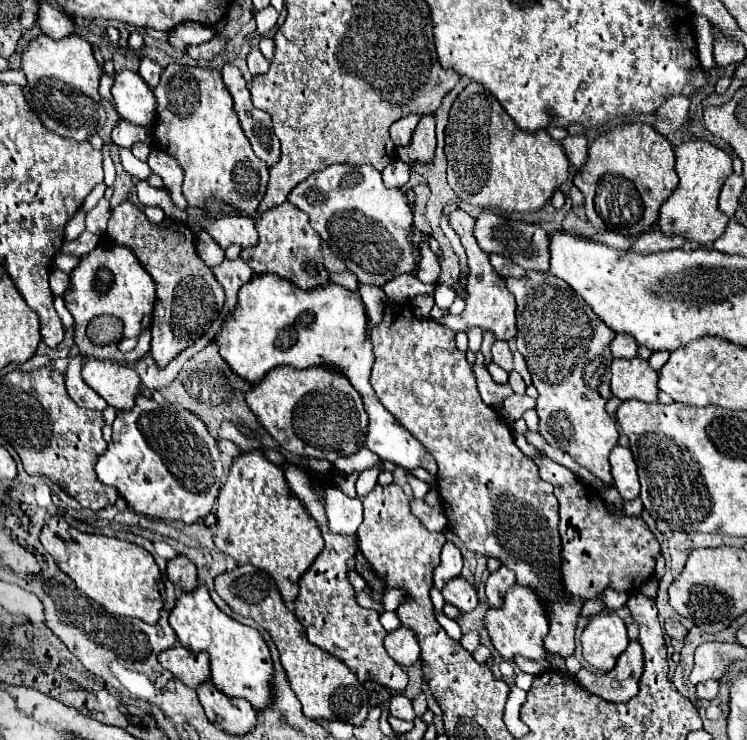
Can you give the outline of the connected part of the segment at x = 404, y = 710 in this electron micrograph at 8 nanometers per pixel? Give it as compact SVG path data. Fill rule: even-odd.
M402 693L392 695L388 709L390 709L390 715L392 717L404 719L404 721L414 721L416 719L416 713L412 709L412 701L406 695L402 695Z

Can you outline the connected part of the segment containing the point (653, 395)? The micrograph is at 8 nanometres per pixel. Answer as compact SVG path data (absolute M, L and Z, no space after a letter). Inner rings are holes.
M640 357L630 359L614 359L612 361L612 395L628 401L640 399L644 403L658 401L658 373L650 367L648 361Z

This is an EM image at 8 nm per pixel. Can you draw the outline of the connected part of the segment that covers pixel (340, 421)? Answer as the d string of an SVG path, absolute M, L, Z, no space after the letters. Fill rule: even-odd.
M276 367L252 387L246 395L246 403L280 447L300 457L328 459L334 463L338 457L354 455L366 441L368 415L362 395L332 367Z

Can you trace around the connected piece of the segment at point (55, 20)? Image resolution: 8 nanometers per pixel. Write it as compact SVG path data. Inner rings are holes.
M38 1L38 19L36 19L40 31L52 39L62 39L70 33L74 33L74 27L72 27L72 19L54 9L52 5L48 5L46 1Z

